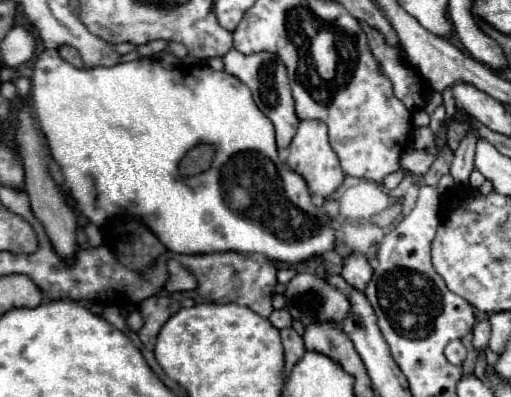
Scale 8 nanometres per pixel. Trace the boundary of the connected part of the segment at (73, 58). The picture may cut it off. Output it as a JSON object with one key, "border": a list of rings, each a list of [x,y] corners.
{"border":[[[60,47],[58,53],[60,53],[60,57],[62,57],[64,61],[68,61],[70,65],[74,65],[74,67],[78,67],[78,69],[84,67],[84,65],[82,65],[82,59],[80,59],[80,55],[78,55],[76,49],[72,49],[72,47]]]}

